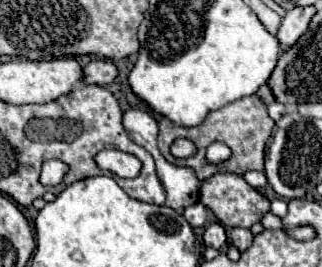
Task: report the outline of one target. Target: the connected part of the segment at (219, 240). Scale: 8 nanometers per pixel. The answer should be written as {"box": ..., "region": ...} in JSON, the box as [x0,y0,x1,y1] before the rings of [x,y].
{"box":[203,222,227,250],"region":[[[215,222],[215,224],[209,224],[205,228],[205,234],[203,234],[203,242],[205,246],[213,246],[217,250],[223,250],[223,246],[227,244],[227,236],[225,236],[225,228]]]}

